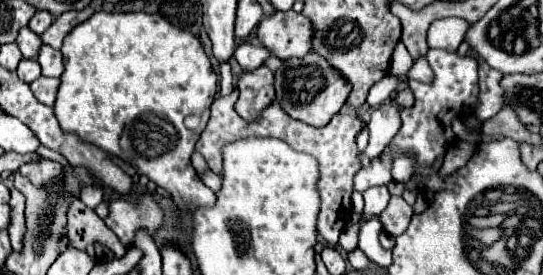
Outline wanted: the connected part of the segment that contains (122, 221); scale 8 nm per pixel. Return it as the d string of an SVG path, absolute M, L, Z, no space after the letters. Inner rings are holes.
M146 193L138 203L130 203L126 199L118 199L110 203L110 215L106 217L106 225L118 235L124 247L130 247L134 241L134 231L138 227L148 229L150 233L162 223L162 211L158 203Z

